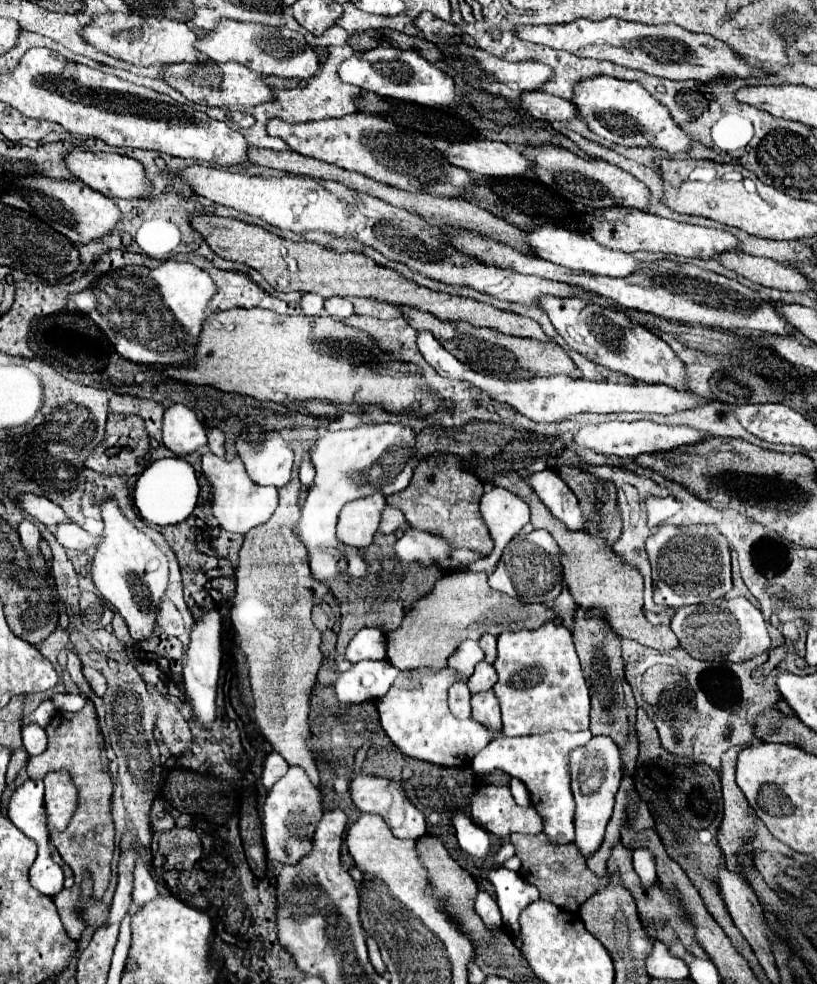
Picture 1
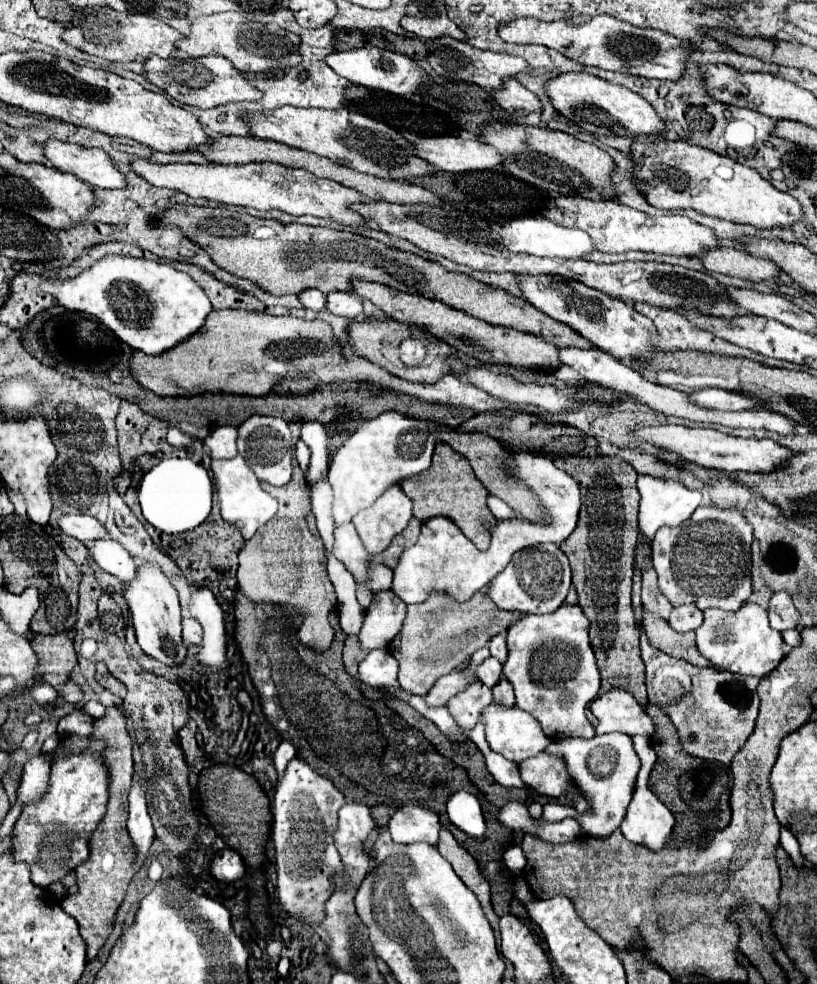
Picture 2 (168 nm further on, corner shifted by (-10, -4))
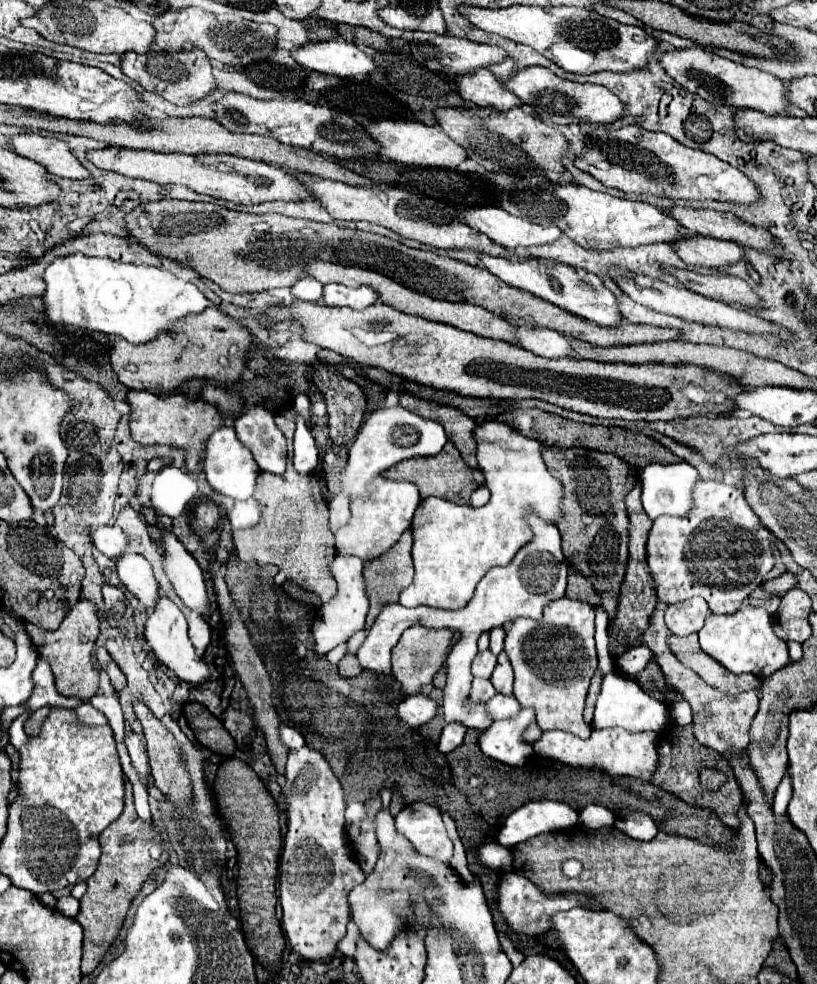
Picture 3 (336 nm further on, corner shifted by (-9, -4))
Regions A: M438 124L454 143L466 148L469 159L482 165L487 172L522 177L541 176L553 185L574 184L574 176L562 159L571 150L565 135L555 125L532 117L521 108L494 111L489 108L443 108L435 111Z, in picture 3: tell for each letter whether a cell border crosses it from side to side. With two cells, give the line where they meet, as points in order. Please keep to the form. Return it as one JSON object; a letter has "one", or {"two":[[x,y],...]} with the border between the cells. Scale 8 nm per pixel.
{"A":"one"}

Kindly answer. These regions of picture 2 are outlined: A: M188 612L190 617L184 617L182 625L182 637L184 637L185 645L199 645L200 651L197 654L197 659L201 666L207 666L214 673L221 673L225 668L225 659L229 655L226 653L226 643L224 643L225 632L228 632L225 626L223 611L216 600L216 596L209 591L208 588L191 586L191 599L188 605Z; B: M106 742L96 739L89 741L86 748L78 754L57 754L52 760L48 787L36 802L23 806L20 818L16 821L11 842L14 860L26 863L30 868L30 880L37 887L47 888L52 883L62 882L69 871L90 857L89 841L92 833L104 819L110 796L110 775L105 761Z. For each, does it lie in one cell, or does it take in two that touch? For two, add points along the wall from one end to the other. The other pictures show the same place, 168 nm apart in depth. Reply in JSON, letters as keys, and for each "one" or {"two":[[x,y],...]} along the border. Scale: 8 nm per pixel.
{"A":{"two":[[190,617],[201,626],[202,638],[200,644]]},"B":"one"}

